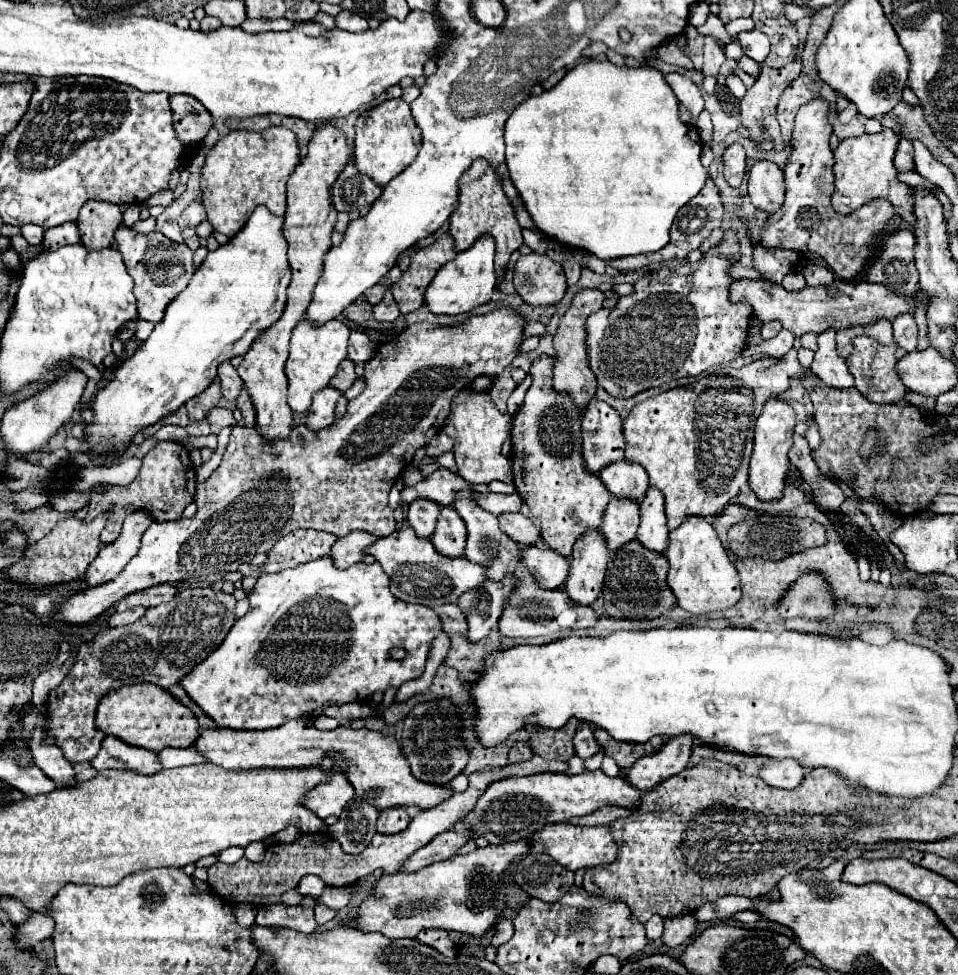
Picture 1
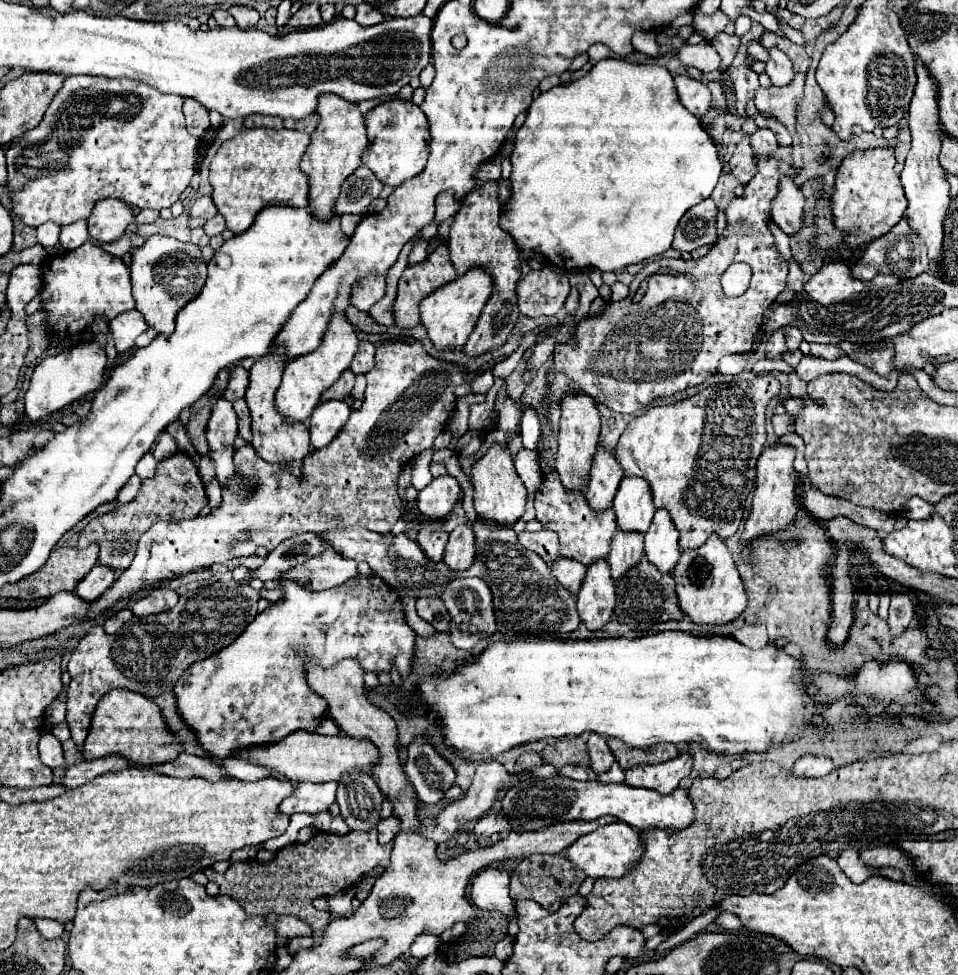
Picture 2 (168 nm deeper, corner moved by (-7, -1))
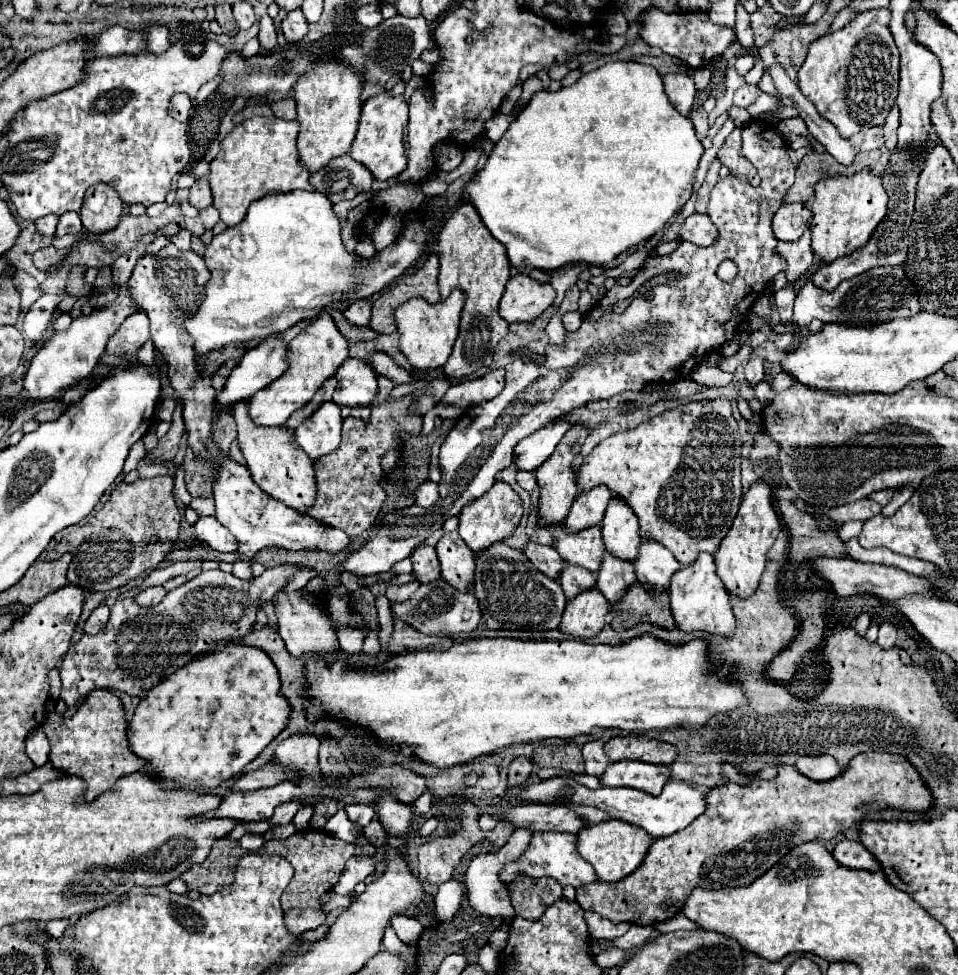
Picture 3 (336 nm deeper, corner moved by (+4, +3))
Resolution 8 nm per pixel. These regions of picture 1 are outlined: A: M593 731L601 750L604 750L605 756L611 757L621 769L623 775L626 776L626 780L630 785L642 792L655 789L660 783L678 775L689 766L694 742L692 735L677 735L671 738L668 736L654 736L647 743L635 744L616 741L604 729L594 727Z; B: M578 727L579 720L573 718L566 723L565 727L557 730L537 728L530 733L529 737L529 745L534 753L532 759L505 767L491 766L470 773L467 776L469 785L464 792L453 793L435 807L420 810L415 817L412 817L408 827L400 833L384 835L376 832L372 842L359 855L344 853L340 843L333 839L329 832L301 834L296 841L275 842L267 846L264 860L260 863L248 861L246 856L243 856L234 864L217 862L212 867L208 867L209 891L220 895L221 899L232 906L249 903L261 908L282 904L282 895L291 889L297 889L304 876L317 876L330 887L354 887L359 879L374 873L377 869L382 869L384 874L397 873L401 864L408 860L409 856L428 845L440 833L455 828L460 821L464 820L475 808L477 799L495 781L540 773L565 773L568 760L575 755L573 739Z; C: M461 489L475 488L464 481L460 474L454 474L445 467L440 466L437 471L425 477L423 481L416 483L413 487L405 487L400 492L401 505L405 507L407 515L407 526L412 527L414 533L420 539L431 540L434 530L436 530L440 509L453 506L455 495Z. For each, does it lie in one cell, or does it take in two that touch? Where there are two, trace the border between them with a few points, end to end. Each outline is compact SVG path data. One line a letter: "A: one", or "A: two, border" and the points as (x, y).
A: two, border (669, 738), (656, 752), (641, 756), (623, 772)
B: two, border (534, 754), (543, 758), (566, 762)
C: two, border (405, 507), (415, 498), (428, 498), (441, 507)

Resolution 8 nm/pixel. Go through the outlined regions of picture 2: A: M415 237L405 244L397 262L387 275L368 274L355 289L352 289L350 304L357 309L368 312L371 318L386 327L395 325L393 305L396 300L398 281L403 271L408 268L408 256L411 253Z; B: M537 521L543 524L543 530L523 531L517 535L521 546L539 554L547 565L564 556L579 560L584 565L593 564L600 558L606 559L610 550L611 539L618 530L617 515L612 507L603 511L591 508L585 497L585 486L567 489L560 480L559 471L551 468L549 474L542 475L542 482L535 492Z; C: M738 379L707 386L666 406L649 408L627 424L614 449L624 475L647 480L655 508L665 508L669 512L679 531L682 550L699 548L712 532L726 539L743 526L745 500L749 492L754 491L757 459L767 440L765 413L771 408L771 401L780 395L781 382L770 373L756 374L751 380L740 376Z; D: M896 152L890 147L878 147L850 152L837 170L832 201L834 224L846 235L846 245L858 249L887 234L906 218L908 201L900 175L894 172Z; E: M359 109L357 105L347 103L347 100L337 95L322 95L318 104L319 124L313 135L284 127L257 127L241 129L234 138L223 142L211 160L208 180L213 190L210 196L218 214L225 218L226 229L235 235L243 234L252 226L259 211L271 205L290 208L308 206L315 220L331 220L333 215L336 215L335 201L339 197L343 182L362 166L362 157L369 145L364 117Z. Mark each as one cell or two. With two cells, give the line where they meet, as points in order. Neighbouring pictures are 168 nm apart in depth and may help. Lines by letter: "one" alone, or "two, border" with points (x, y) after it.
A: two, border (386, 275), (384, 293), (368, 311)
B: two, border (543, 529), (551, 529), (557, 536), (558, 553), (560, 555)
C: one
D: one
E: two, border (310, 135), (308, 146), (299, 162), (299, 167), (307, 179), (308, 205)

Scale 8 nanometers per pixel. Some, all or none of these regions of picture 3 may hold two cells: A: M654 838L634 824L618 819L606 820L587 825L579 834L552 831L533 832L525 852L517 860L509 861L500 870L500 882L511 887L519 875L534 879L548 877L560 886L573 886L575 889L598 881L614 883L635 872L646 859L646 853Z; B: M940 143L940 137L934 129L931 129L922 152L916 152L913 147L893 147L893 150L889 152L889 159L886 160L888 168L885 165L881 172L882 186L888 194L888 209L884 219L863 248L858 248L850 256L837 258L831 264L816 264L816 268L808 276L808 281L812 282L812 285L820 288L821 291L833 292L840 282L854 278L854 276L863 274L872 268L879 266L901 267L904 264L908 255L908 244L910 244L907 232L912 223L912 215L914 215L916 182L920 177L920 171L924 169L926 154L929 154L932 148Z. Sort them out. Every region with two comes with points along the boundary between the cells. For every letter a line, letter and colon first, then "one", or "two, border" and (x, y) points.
A: two, border (577, 835), (576, 849), (593, 867), (599, 880)
B: one

